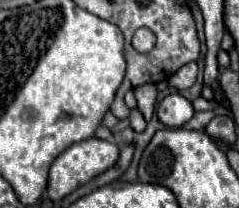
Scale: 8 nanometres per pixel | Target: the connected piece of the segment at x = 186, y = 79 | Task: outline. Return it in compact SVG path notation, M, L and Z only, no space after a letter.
M188 63L188 65L184 65L182 69L178 69L178 71L168 79L168 87L178 89L178 91L188 89L188 87L194 85L194 81L196 81L196 73L198 73L196 63Z

